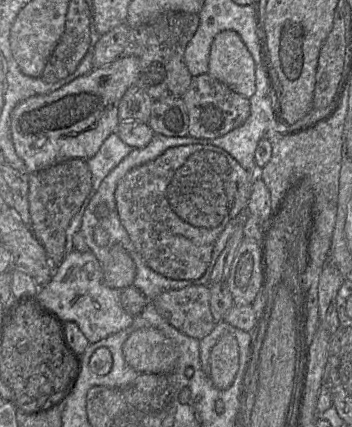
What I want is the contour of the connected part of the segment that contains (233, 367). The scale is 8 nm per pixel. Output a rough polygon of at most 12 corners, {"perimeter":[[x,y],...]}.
{"perimeter":[[231,334],[210,353],[210,378],[231,387],[239,370],[239,346]]}

